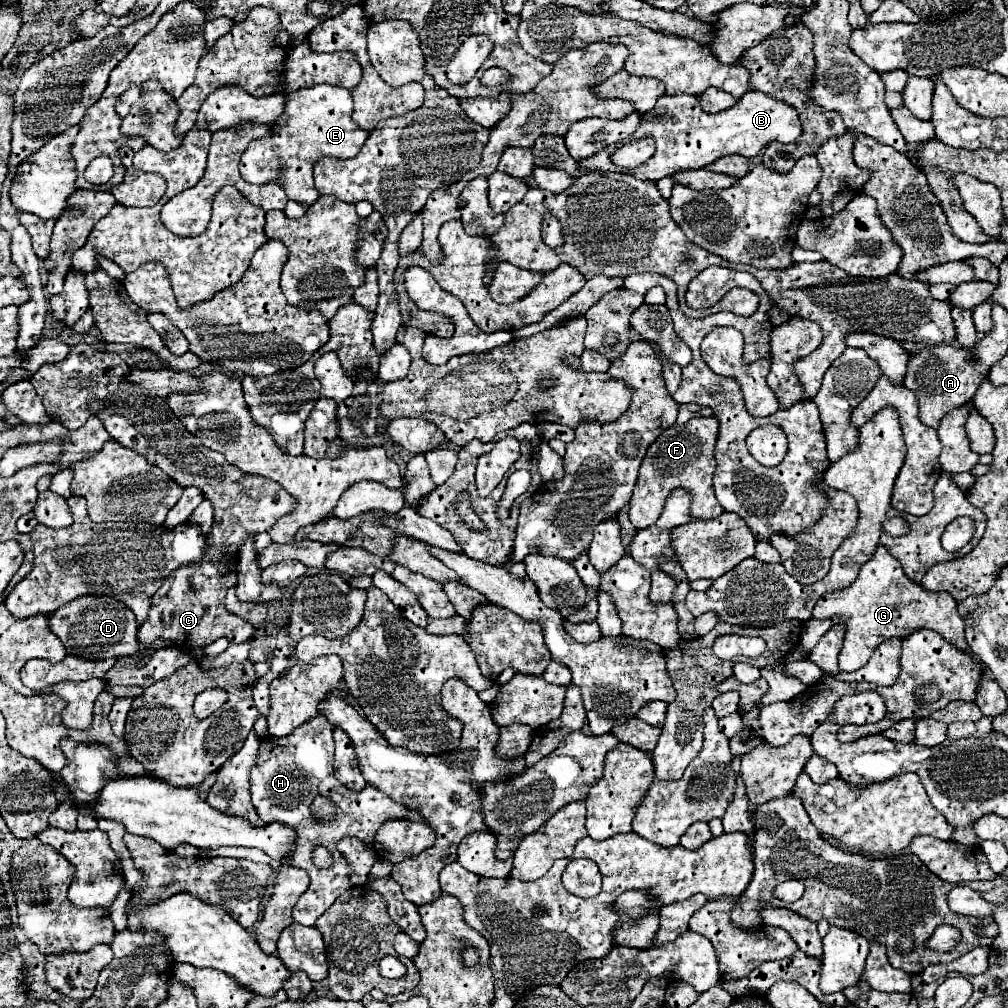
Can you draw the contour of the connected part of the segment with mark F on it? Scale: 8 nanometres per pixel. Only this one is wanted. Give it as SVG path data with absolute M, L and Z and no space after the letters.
M702 417L690 419L686 425L672 425L670 429L662 431L658 439L650 445L638 481L634 485L634 493L630 499L630 521L636 529L646 529L654 525L664 509L664 501L672 489L686 489L692 495L690 515L696 519L714 519L724 513L720 503L714 497L712 489L712 475L716 469L714 459L714 445L718 437L718 423L716 417Z

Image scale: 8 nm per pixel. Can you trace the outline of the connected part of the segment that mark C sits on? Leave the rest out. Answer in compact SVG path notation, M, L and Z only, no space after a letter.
M74 345L64 361L42 365L30 383L36 393L42 395L50 419L66 429L80 429L90 417L86 403L92 397L102 399L106 409L98 417L114 441L164 469L182 489L188 485L198 487L214 507L214 525L208 533L204 557L200 557L196 565L180 567L164 579L164 585L152 597L146 621L138 627L138 653L152 655L158 649L152 643L158 639L170 641L174 647L184 647L184 651L206 647L220 637L226 637L230 643L244 643L254 635L254 627L224 609L226 591L236 585L240 541L268 531L282 515L294 509L296 501L278 483L244 475L240 469L234 469L222 453L204 447L204 443L172 415L164 399L152 397L142 385L124 383L128 371L130 367L118 353L100 353L90 345Z

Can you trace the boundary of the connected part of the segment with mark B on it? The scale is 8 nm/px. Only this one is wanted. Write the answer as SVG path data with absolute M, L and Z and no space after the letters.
M750 91L738 103L726 111L720 111L716 115L704 113L696 101L694 95L662 95L652 111L641 115L641 124L631 140L638 140L647 135L656 139L656 153L642 163L636 169L622 169L616 167L610 161L610 153L602 149L600 153L580 159L578 167L584 171L620 171L634 175L642 181L660 181L664 177L670 177L678 171L688 169L700 169L708 163L714 163L716 159L724 155L744 155L744 157L756 157L768 143L794 143L800 137L800 117L792 105L768 97L760 91Z

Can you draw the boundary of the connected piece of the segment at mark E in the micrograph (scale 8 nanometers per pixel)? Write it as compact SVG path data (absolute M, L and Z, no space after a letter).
M314 85L286 95L286 101L288 105L280 115L280 121L270 127L270 137L250 141L246 147L246 153L240 161L240 173L248 183L278 183L286 191L288 199L310 207L320 197L312 177L314 163L320 157L356 157L370 133L352 121L352 97L348 89L334 85Z

